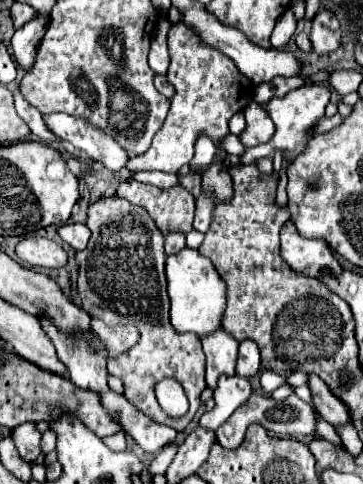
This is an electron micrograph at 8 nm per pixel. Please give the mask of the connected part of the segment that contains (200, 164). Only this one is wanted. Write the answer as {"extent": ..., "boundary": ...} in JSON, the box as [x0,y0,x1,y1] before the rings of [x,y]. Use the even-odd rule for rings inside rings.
{"extent":[190,137,216,175],"boundary":[[[200,137],[196,141],[196,155],[194,155],[192,163],[190,163],[190,171],[200,175],[208,165],[212,165],[214,155],[216,155],[216,151],[212,147],[212,141],[208,137]]]}

